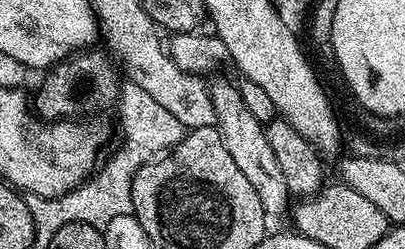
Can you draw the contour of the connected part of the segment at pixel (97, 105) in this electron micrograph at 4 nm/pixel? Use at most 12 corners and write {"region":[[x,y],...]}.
{"region":[[79,51],[44,72],[35,107],[46,120],[105,111],[118,64]]}

